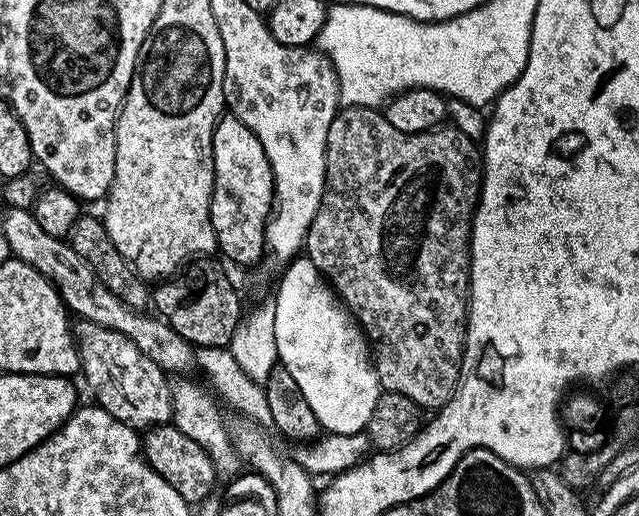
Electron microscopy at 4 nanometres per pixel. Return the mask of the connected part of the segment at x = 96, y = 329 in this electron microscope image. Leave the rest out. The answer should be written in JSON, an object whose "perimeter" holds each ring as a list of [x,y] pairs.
{"perimeter":[[[81,319],[73,327],[73,336],[80,354],[82,376],[85,376],[99,407],[137,430],[147,430],[171,421],[173,385],[168,382],[169,375],[152,358],[147,358],[128,336]]]}

